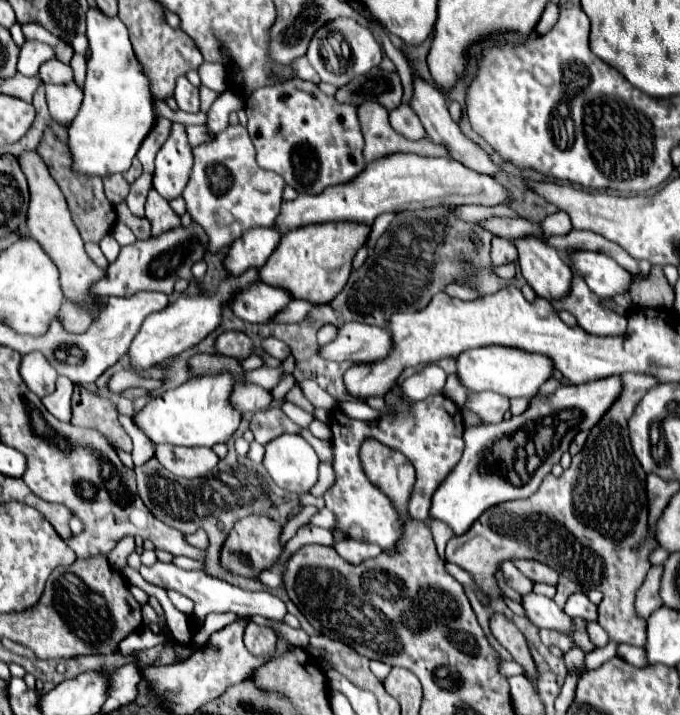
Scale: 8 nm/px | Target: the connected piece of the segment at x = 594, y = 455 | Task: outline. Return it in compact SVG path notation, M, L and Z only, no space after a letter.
M623 374L623 392L617 398L617 402L609 408L609 412L601 418L599 424L593 426L583 450L573 456L571 466L561 476L545 476L539 490L525 498L525 500L509 500L503 504L497 504L489 510L485 510L477 522L465 532L465 536L455 536L447 542L445 558L447 562L453 562L467 570L473 580L481 586L481 590L493 598L505 598L505 592L501 590L497 582L499 566L505 560L513 558L529 558L537 560L555 572L563 574L565 578L575 580L585 590L601 590L603 602L599 604L599 616L597 622L605 628L609 640L625 642L631 646L643 646L645 644L645 620L637 616L633 608L635 592L641 586L649 566L649 552L647 550L647 496L645 496L645 472L641 464L637 462L627 434L627 422L639 404L639 400L645 396L649 388L657 386L655 376L645 374Z

